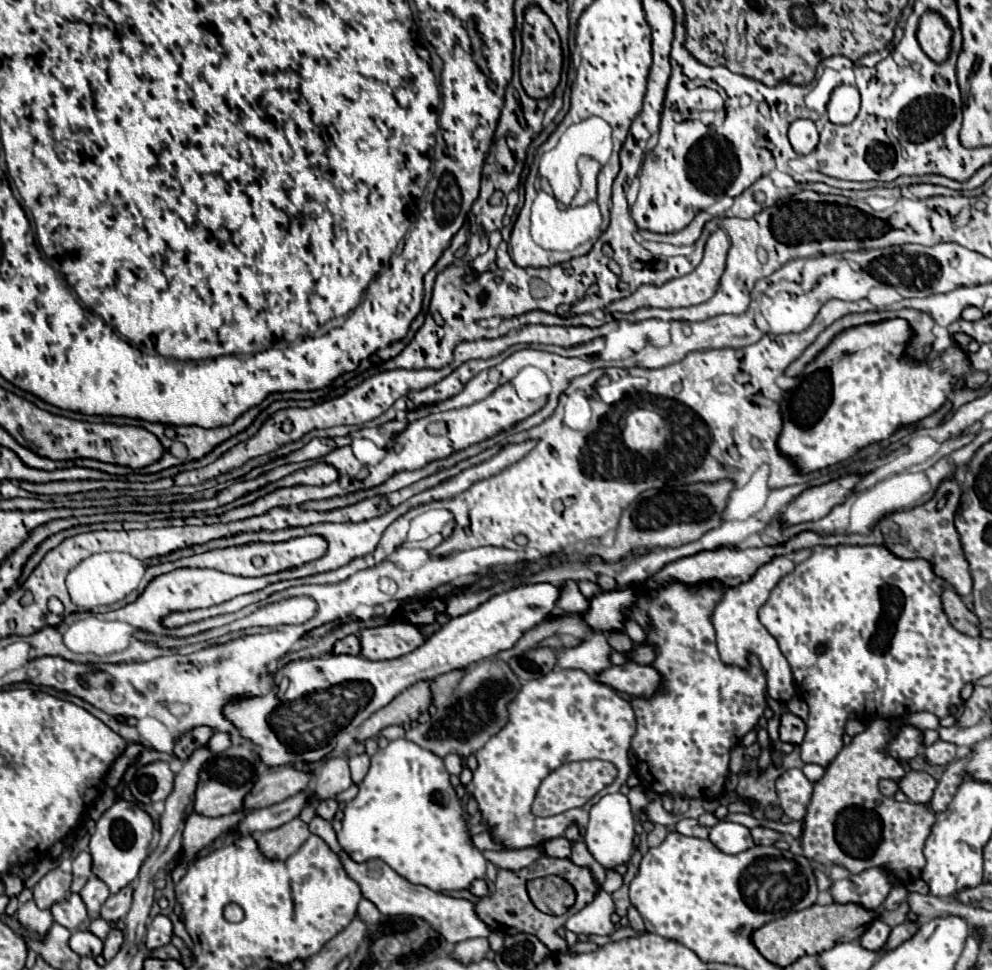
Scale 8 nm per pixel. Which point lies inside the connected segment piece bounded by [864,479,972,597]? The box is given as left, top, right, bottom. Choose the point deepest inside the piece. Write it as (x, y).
(925, 532)

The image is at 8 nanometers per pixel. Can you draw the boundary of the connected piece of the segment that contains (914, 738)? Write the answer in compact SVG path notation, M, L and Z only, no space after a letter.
M904 725L898 735L892 735L888 745L890 755L904 761L910 761L912 757L916 757L920 749L922 749L922 731L912 725Z

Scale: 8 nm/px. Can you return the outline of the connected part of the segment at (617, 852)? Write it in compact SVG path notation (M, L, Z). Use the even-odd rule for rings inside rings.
M608 793L600 797L598 803L590 809L590 821L584 831L584 843L592 857L606 869L612 869L620 863L626 863L634 851L634 815L626 795L622 793Z

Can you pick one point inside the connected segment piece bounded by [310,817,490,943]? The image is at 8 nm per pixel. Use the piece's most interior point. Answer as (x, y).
(455, 919)

